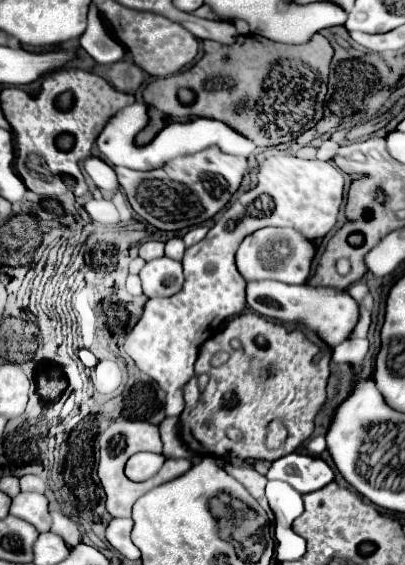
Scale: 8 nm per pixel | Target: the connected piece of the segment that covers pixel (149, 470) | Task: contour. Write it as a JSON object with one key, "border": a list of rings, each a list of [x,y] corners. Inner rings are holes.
{"border":[[[135,453],[125,465],[125,475],[131,481],[147,481],[161,469],[163,461],[165,457],[157,453]]]}

